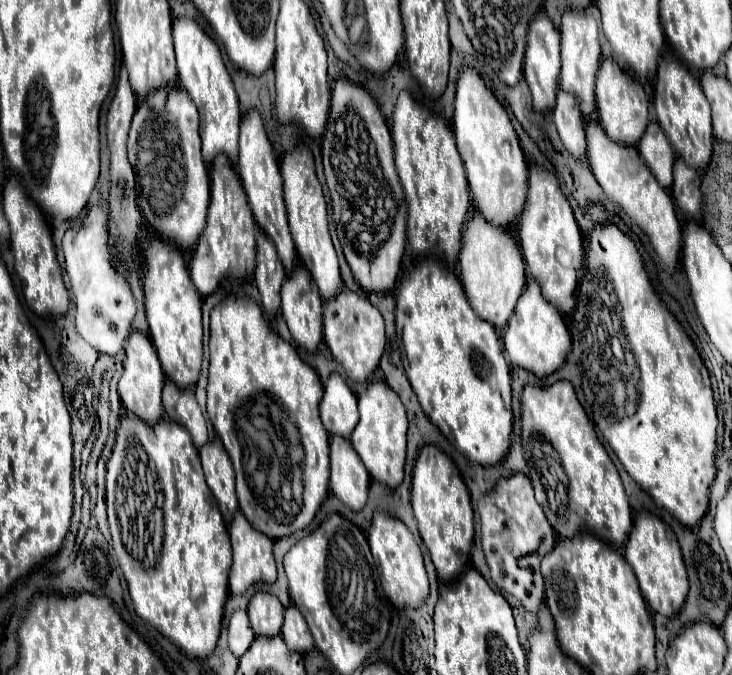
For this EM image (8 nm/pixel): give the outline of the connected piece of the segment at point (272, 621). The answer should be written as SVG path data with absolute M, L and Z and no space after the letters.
M258 592L248 604L248 618L256 636L278 636L284 620L284 608L276 596Z

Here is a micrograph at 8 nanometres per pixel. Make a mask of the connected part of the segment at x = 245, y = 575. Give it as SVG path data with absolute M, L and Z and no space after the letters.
M240 510L236 512L228 534L230 534L230 542L232 542L232 552L234 552L234 562L232 562L232 570L230 570L230 592L244 594L256 582L272 584L276 580L276 562L274 562L274 554L272 554L272 540L268 536L264 536L262 532L256 532Z

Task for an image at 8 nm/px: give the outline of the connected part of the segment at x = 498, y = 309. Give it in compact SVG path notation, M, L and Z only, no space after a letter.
M474 214L466 224L460 254L462 286L470 306L482 320L490 322L496 328L504 328L508 318L512 316L512 308L516 306L516 300L520 298L520 292L526 282L524 260L518 250L518 244L506 230L492 228L492 224L488 224L480 214Z

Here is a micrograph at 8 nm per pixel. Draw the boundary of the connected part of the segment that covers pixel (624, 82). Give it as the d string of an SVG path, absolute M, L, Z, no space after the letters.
M604 58L598 70L596 110L600 126L612 142L624 146L636 146L640 142L648 124L648 98L642 84L638 80L632 80L632 76L624 76L624 72L616 68L616 62L612 58Z

